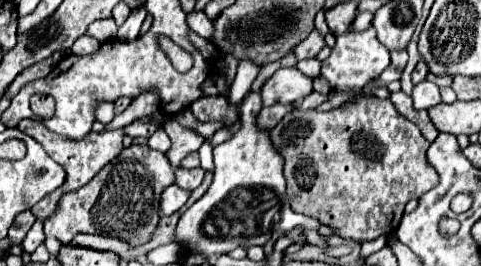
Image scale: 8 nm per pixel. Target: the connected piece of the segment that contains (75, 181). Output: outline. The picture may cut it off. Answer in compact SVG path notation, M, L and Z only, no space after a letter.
M141 117L141 121L129 125L127 129L103 131L103 133L93 133L93 131L91 131L91 133L85 135L83 139L71 141L71 139L65 139L65 137L59 137L59 135L51 133L51 131L43 125L41 119L23 119L17 127L19 127L23 133L31 135L33 139L37 139L37 141L43 145L43 149L53 157L53 161L57 161L57 163L65 169L65 173L67 173L65 183L63 183L59 189L55 189L53 193L49 193L47 197L43 197L43 199L31 209L31 211L35 213L35 217L41 219L41 221L45 221L47 217L51 217L51 215L57 211L59 199L61 199L65 193L71 193L71 191L81 189L81 187L87 185L87 183L89 183L89 181L91 181L91 179L109 163L109 161L113 161L113 159L121 153L121 149L123 149L123 135L125 135L125 133L131 135L131 137L139 137L139 135L149 137L159 125L161 125L161 123L151 123L151 125L147 125L147 123L145 123L145 117Z

